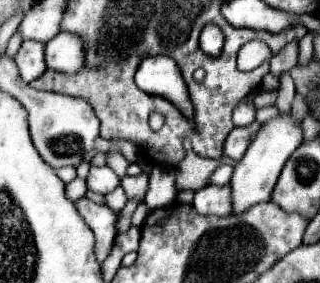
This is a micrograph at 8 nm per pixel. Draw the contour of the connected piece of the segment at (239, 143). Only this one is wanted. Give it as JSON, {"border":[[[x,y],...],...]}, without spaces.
{"border":[[[258,121],[251,123],[251,125],[247,125],[247,127],[235,127],[235,129],[229,133],[227,141],[225,141],[223,153],[225,153],[227,157],[231,157],[231,159],[239,161],[239,159],[245,155],[245,151],[247,151],[247,147],[249,147],[251,137],[257,133],[260,127],[261,123]]]}

